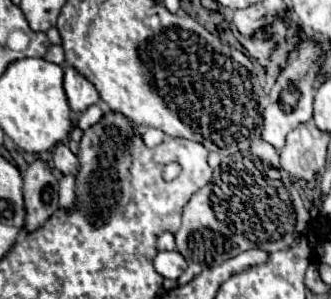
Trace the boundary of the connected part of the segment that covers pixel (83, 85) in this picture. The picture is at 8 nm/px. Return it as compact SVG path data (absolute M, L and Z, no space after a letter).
M72 66L64 68L64 90L68 96L68 104L74 112L84 112L88 106L96 104L100 98L94 84Z

